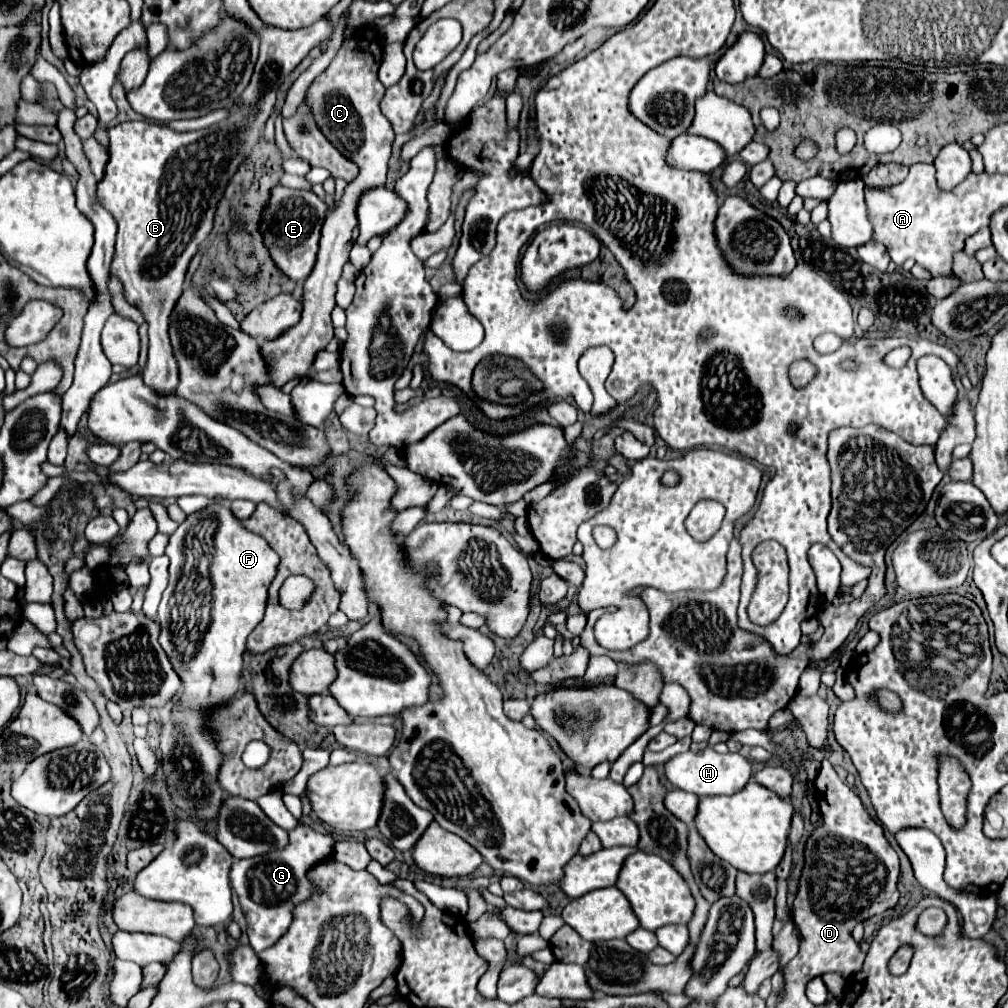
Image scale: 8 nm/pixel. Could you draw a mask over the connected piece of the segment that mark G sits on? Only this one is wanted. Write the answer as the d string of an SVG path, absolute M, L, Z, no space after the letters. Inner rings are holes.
M298 823L294 831L288 831L288 839L290 847L284 847L284 851L270 851L266 855L234 861L230 871L232 889L242 905L248 923L248 939L256 953L264 951L266 947L272 947L288 931L294 903L306 901L312 895L312 891L316 891L316 885L308 879L306 873L314 865L326 861L334 851L332 835L318 833L302 823ZM270 899L284 899L284 901L270 903Z

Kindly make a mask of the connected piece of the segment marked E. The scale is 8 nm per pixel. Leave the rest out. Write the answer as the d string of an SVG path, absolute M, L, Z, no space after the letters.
M276 185L270 189L270 199L260 217L260 233L264 237L264 245L274 265L288 279L304 281L310 275L316 263L324 213L326 213L326 203L312 191L288 189L282 185Z

